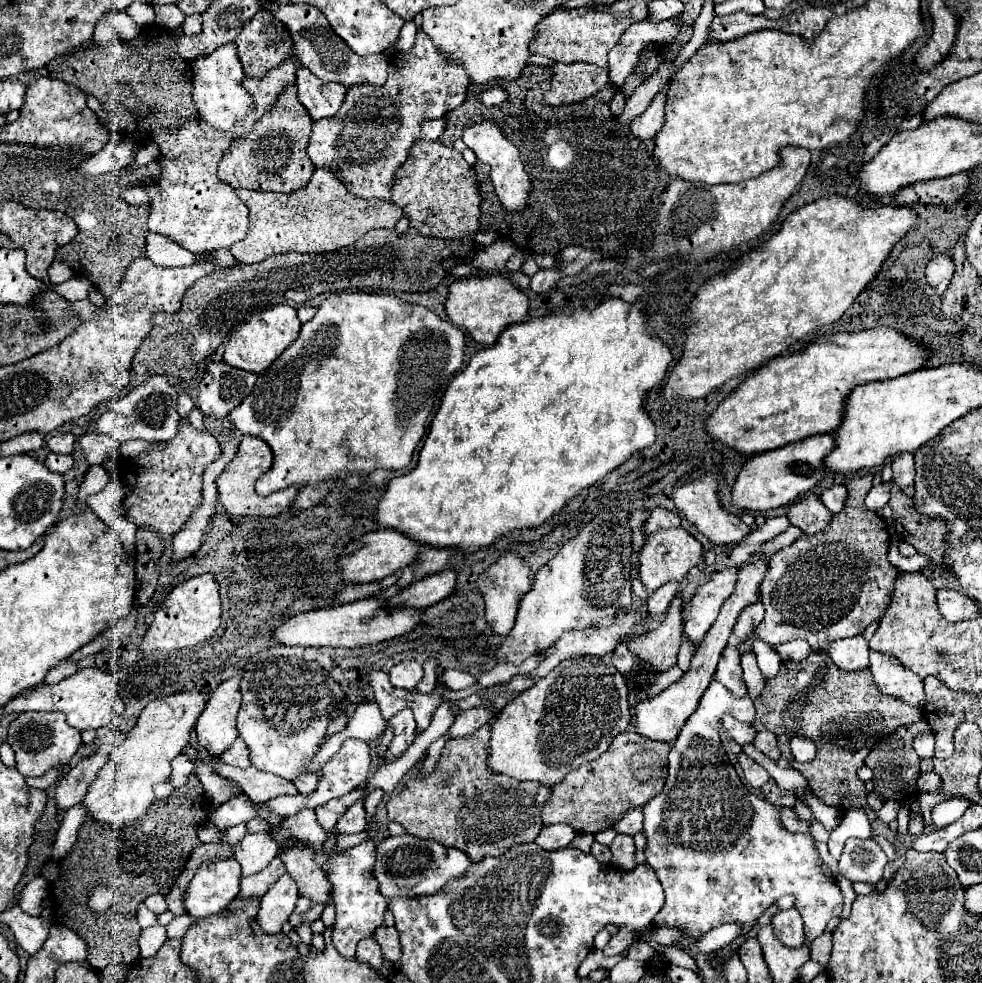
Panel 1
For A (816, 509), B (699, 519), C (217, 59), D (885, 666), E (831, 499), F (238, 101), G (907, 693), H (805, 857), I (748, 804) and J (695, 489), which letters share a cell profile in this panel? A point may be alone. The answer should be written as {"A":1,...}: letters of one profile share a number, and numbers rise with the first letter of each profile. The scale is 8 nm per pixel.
{"A":1,"B":2,"C":3,"D":4,"E":5,"F":3,"G":4,"H":6,"I":6,"J":2}

